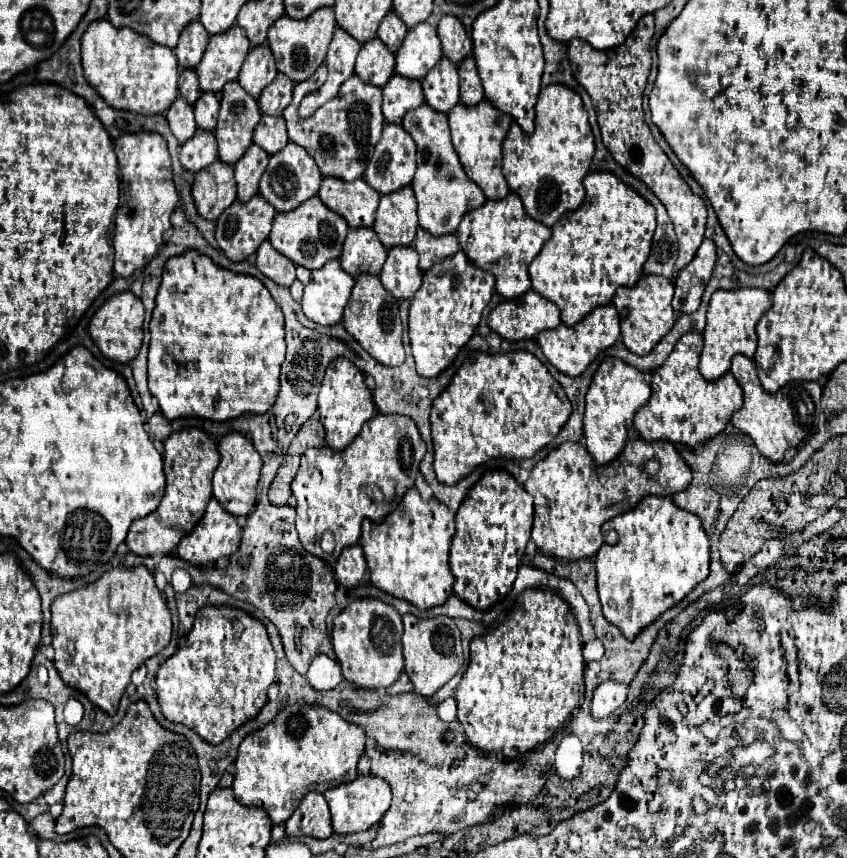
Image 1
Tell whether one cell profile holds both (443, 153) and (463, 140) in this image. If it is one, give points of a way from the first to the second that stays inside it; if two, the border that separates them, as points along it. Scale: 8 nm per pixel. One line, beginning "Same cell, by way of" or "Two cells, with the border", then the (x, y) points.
Two cells, with the border (447, 114), (451, 141), (457, 155), (460, 157), (460, 162), (469, 179), (478, 184), (487, 199)

